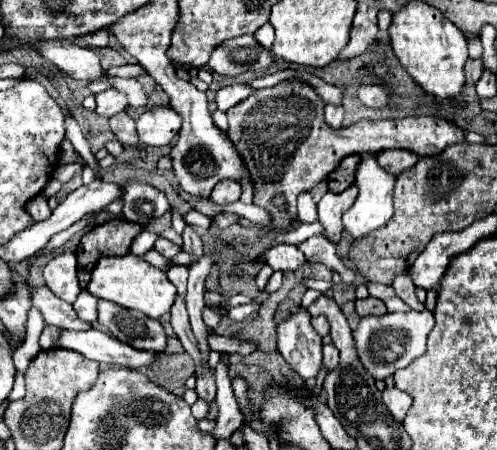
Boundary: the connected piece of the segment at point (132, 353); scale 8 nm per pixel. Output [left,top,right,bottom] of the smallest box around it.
[56,328,158,370]

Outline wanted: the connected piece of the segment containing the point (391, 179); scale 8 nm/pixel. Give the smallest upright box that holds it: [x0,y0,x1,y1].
[342,154,396,242]

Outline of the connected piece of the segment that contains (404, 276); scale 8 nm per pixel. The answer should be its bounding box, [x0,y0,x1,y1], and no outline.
[392,270,422,310]

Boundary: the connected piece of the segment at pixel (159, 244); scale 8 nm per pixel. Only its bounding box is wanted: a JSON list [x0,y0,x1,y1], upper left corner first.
[154,236,180,258]

